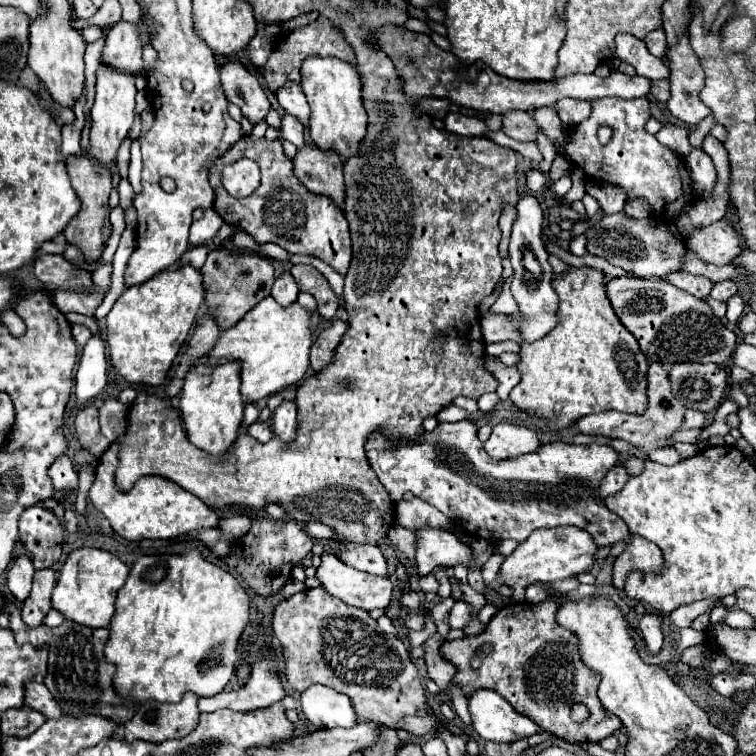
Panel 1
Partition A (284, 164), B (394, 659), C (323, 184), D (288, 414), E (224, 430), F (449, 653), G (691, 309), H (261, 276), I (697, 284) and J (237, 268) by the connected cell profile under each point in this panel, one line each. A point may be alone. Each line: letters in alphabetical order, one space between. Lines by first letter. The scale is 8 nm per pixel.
A
B
C
D
E
F
G
H J
I

